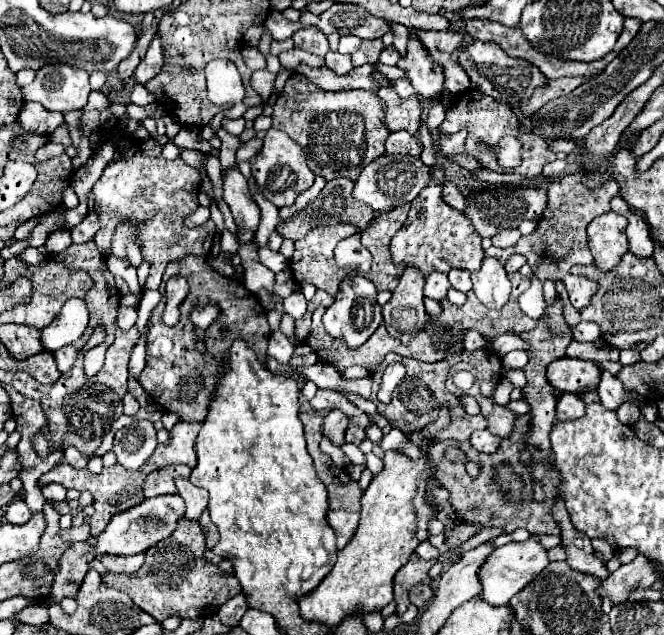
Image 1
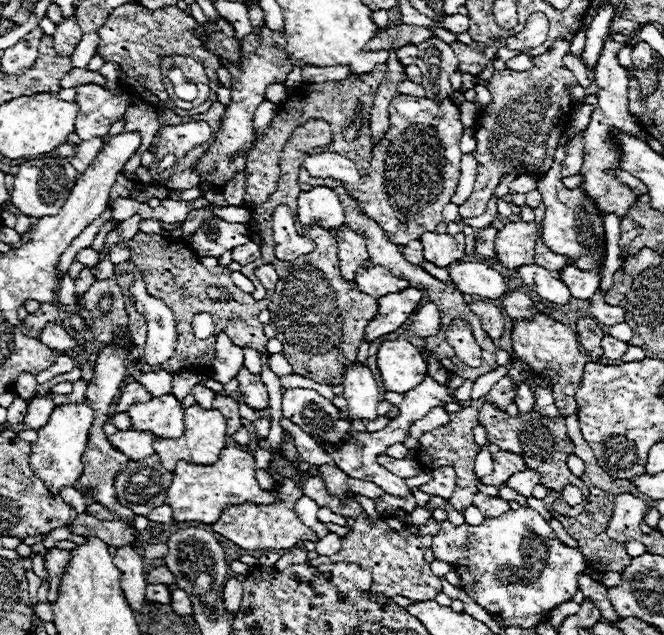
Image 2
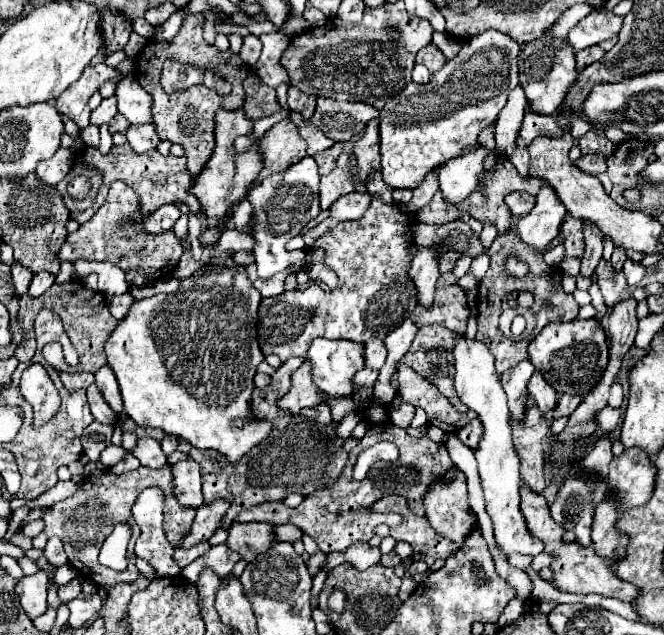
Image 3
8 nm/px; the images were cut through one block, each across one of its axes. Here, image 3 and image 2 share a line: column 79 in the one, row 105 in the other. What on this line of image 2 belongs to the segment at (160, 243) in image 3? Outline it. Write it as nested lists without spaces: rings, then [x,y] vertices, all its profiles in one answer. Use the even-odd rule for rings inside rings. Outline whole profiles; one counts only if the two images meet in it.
[[[254,26],[252,32],[244,38],[244,46],[242,46],[242,66],[236,68],[232,64],[224,64],[224,68],[230,70],[232,74],[232,100],[226,108],[226,114],[222,116],[222,124],[218,130],[218,136],[214,140],[214,144],[210,146],[210,150],[200,158],[198,162],[198,172],[202,174],[202,182],[204,180],[212,180],[214,186],[224,186],[228,180],[234,178],[236,168],[244,168],[246,160],[244,158],[236,158],[232,160],[230,156],[240,150],[252,148],[254,142],[254,112],[256,108],[264,102],[264,92],[266,86],[274,84],[274,82],[284,82],[286,74],[294,68],[292,60],[286,56],[284,52],[286,46],[286,38],[282,32],[274,32],[266,26]],[[216,166],[216,168],[214,168]],[[212,170],[212,176],[210,176]]]

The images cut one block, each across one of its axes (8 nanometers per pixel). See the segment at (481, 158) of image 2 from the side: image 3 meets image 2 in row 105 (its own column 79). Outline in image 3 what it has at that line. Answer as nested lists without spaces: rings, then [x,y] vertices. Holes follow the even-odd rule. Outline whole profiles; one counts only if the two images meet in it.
[[[140,466],[138,470],[114,476],[110,472],[104,472],[98,478],[86,478],[84,486],[70,498],[56,502],[52,506],[52,512],[46,514],[42,520],[46,522],[44,534],[50,536],[58,536],[64,542],[64,550],[68,554],[70,564],[78,570],[78,574],[98,586],[112,586],[116,582],[132,582],[138,578],[138,568],[134,566],[134,562],[128,564],[126,570],[116,572],[110,568],[104,568],[98,564],[98,552],[100,546],[104,542],[104,538],[112,532],[112,526],[118,522],[124,524],[132,524],[132,514],[130,508],[138,496],[140,490],[148,488],[148,486],[158,486],[164,490],[165,508],[168,511],[164,512],[163,526],[166,537],[170,542],[180,542],[180,538],[188,532],[188,528],[192,526],[192,520],[196,516],[196,510],[188,508],[188,506],[180,506],[176,494],[174,494],[174,482],[172,482],[172,470],[170,466],[164,466],[160,470],[152,470],[146,466]]]

